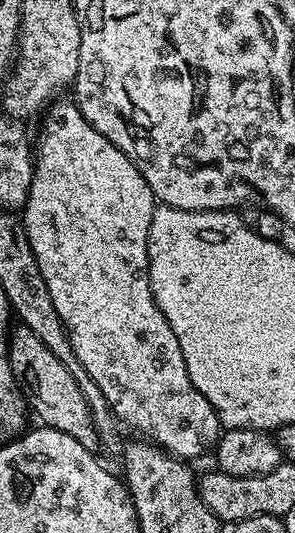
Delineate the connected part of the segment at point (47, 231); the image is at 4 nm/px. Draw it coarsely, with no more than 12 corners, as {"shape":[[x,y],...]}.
{"shape":[[44,112],[25,232],[79,365],[142,440],[221,438],[151,293],[151,185]]}

